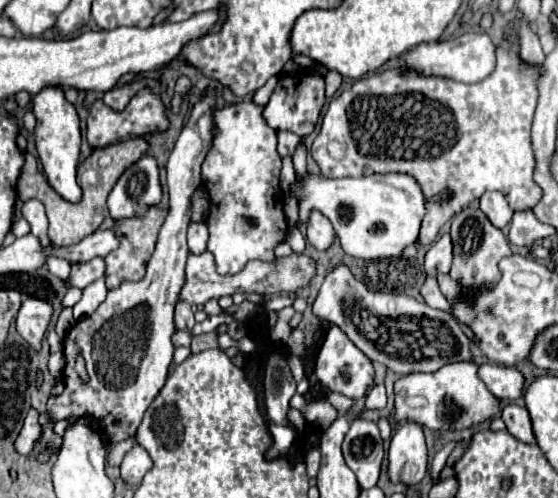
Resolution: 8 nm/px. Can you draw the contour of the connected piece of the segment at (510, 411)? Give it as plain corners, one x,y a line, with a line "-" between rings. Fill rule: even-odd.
509,404
501,410
501,418
507,426
507,430
519,438
521,442
527,442
527,444
533,444
535,442
535,436
533,436
533,430
531,430
531,418
529,418
529,412
527,408
519,408
515,404

